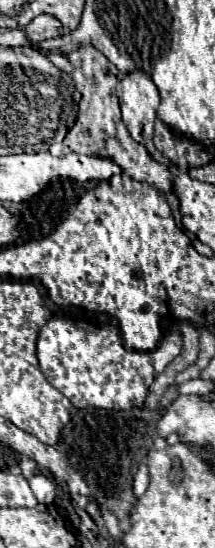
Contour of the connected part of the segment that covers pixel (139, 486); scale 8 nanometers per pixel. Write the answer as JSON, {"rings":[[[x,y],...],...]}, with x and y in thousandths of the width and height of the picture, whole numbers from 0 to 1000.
{"rings":[[[656,847],[628,872],[619,872],[628,905],[665,905],[674,894],[684,894],[684,883],[693,883],[693,854],[684,854],[684,847]]]}

